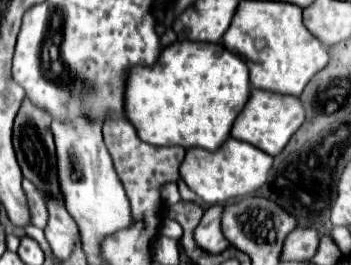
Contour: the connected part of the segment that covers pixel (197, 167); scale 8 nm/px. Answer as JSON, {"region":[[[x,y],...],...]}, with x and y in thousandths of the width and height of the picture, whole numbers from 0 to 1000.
{"region":[[[655,517],[638,532],[638,547],[627,547],[621,570],[581,570],[570,555],[536,562],[513,623],[513,668],[587,774],[632,774],[729,728],[729,713],[752,698],[769,630],[769,585],[718,555],[712,540],[684,540]]]}

